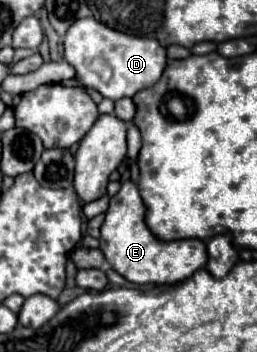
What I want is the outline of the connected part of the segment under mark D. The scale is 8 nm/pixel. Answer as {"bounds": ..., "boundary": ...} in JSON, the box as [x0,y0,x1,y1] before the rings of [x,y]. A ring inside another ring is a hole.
{"bounds":[63,18,167,100],"boundary":[[[81,18],[71,24],[63,40],[65,60],[75,68],[85,88],[97,90],[109,100],[133,98],[141,88],[151,88],[167,66],[167,50],[155,38],[139,38],[111,30],[95,18]]]}

